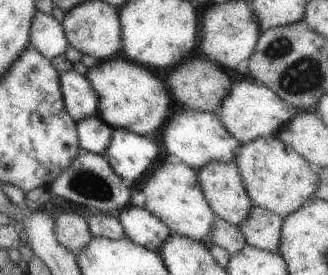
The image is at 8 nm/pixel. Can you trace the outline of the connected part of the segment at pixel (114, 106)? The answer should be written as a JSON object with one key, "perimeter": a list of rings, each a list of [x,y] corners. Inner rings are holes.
{"perimeter":[[[123,58],[101,61],[89,68],[85,78],[98,97],[96,116],[112,130],[124,129],[139,135],[158,136],[172,115],[174,102],[163,82],[135,62]]]}

